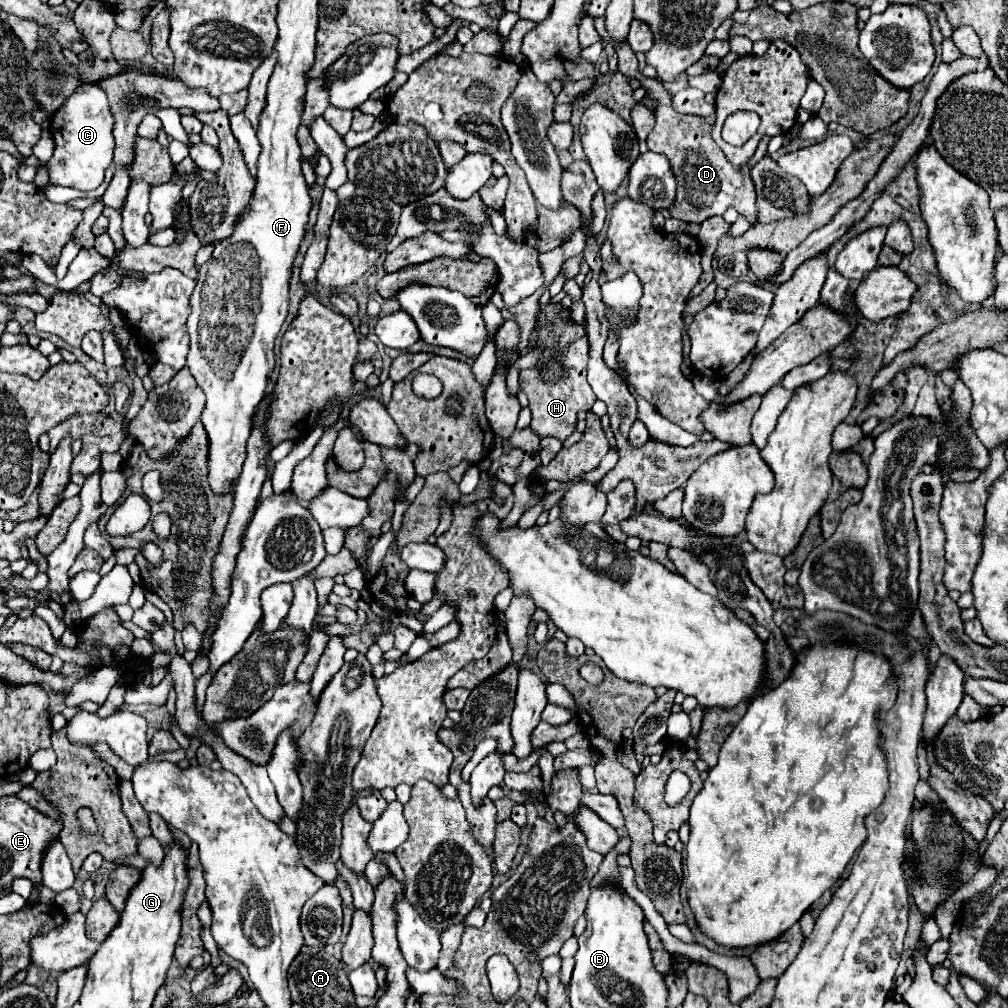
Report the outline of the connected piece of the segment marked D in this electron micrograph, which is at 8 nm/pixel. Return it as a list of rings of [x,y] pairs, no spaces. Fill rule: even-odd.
[[[595,19],[597,33],[615,49],[619,57],[619,71],[625,75],[631,75],[641,81],[643,87],[647,87],[647,97],[653,97],[659,101],[659,107],[655,109],[657,125],[647,137],[647,147],[655,153],[663,153],[677,177],[677,201],[669,209],[671,217],[681,219],[685,223],[703,223],[707,217],[713,215],[713,209],[729,209],[735,207],[739,215],[743,215],[751,225],[757,225],[757,205],[755,205],[755,187],[751,181],[751,175],[745,173],[747,167],[739,169],[727,161],[719,145],[711,139],[711,127],[715,123],[715,115],[709,117],[697,117],[697,115],[681,115],[673,111],[671,107],[671,95],[661,87],[659,79],[647,79],[637,71],[637,59],[631,51],[629,43],[611,43],[611,35],[607,35],[605,19]]]

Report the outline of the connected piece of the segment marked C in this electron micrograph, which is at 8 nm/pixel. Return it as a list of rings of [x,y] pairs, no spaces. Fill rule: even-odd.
[[[81,85],[73,91],[51,117],[51,135],[55,139],[55,153],[47,163],[51,183],[73,187],[83,193],[95,191],[103,181],[105,169],[113,161],[113,125],[115,117],[111,115],[109,99],[101,87]]]

